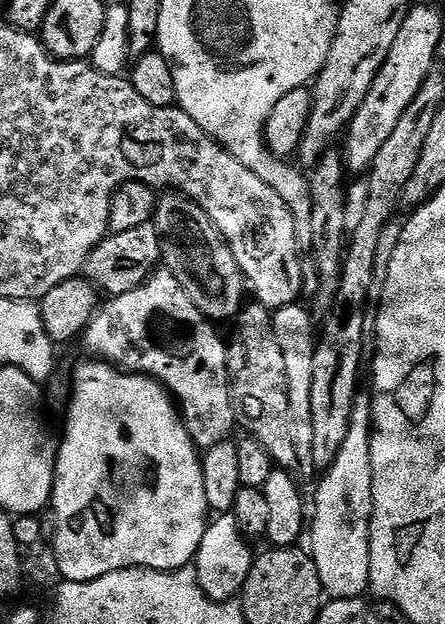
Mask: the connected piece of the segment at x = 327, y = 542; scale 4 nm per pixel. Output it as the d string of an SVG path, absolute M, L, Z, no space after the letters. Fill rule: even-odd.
M360 393L355 396L353 413L349 421L349 434L345 436L345 445L341 453L326 468L327 473L318 480L319 488L315 491L315 516L309 519L309 554L317 565L324 592L331 599L341 599L345 593L366 596L371 585L369 573L369 549L371 548L371 518L373 517L373 465L371 464L371 397Z

